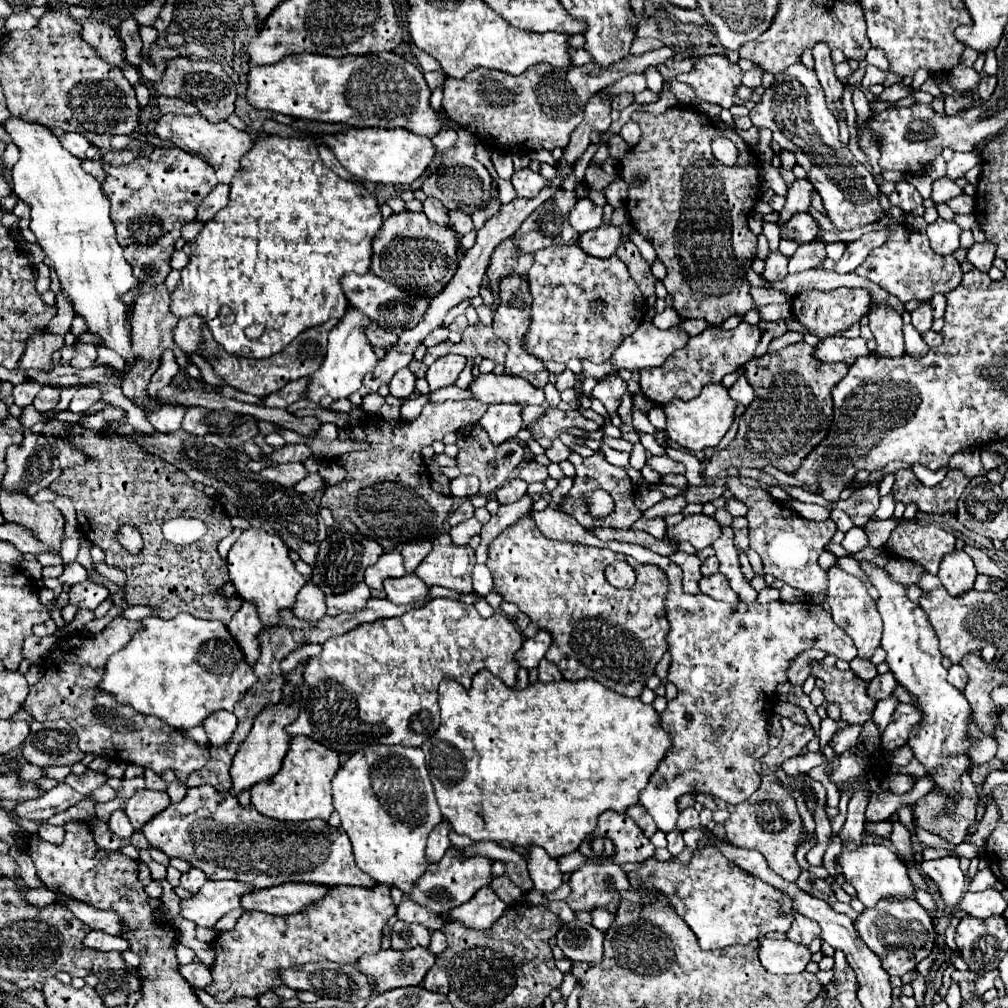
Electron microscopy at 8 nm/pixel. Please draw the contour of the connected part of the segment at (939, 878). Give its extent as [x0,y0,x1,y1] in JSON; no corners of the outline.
[920,856,966,908]

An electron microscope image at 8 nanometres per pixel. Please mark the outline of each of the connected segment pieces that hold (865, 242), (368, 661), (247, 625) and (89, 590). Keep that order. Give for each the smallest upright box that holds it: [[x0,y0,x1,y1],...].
[[836,234,878,274],[286,598,522,754],[228,600,262,664],[70,580,108,610]]

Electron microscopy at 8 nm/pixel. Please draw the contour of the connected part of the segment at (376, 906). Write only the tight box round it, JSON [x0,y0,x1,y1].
[204,886,396,1002]

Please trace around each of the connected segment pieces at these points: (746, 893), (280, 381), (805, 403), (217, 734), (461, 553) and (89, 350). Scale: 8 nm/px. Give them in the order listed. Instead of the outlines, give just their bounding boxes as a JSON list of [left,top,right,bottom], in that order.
[[620,848,792,950],[200,320,338,398],[702,342,848,486],[202,710,236,746],[416,534,474,594],[70,342,96,368]]

